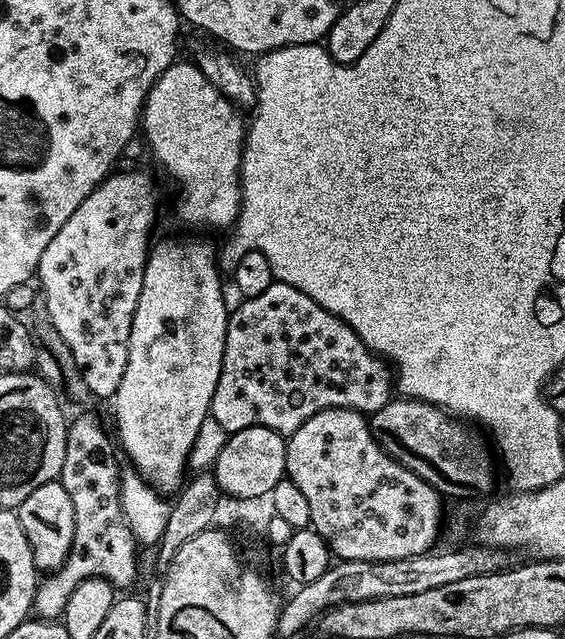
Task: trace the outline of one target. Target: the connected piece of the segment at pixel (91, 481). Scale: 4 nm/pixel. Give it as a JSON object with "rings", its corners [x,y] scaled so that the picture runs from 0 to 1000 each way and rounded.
{"rings":[[[159,648],[127,653],[120,668],[120,692],[117,693],[117,725],[110,725],[110,737],[103,751],[122,770],[131,790],[131,837],[127,859],[104,890],[87,895],[64,917],[64,930],[57,939],[62,964],[71,969],[99,969],[112,961],[124,931],[131,931],[131,919],[161,903],[188,903],[202,919],[234,915],[241,909],[241,859],[244,848],[219,811],[219,795],[212,786],[212,750],[216,732],[205,723],[205,703],[191,685],[188,673],[177,667],[177,659]]]}

